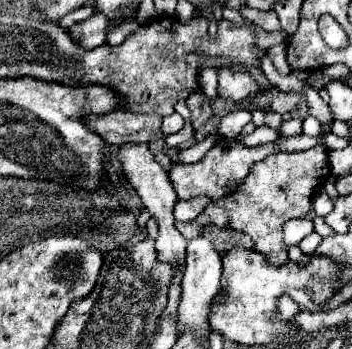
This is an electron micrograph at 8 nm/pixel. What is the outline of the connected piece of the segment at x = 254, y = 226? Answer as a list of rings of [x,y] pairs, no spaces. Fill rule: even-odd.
[[[317,144],[305,152],[277,152],[269,158],[257,162],[249,176],[245,178],[245,190],[241,194],[229,194],[229,198],[211,200],[205,210],[195,218],[195,222],[183,224],[183,234],[189,230],[201,230],[201,226],[213,224],[221,226],[221,222],[241,222],[247,224],[247,234],[255,242],[255,250],[265,256],[271,266],[281,266],[287,258],[287,250],[281,244],[283,238],[283,222],[291,218],[305,218],[313,208],[313,196],[323,188],[325,178],[329,176],[329,160],[327,148]]]

